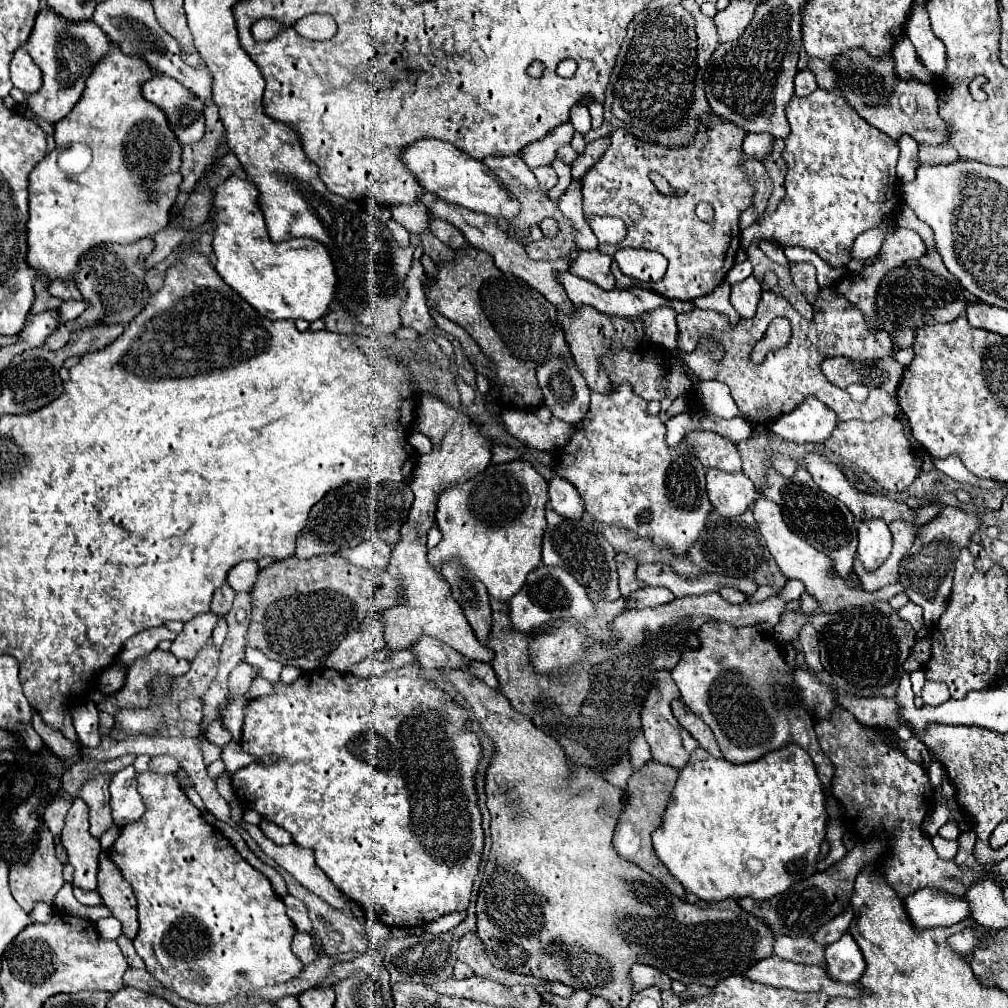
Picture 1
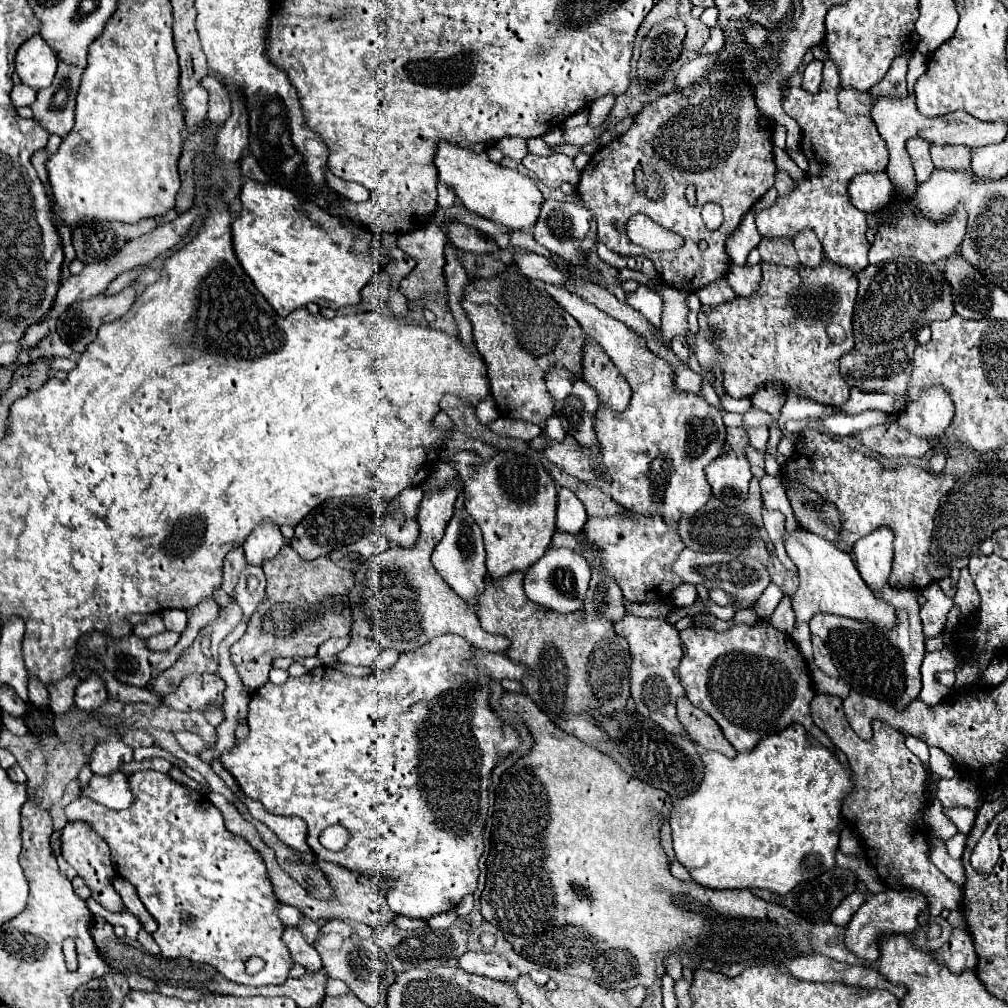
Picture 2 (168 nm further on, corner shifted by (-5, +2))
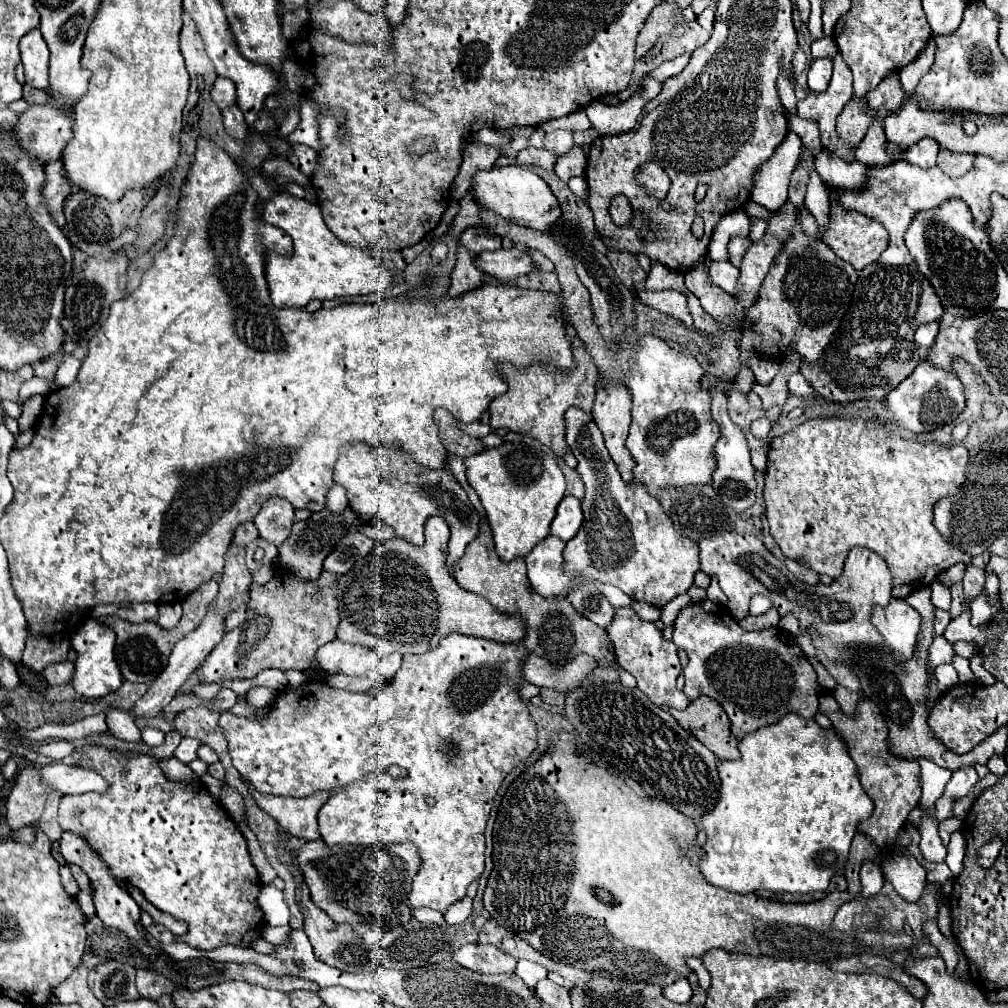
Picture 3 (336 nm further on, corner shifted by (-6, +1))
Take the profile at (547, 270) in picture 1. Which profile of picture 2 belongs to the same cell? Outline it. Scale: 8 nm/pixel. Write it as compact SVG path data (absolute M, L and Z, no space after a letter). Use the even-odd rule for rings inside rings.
M543 283L543 287L579 321L583 331L605 349L633 389L631 403L621 413L599 403L595 413L595 445L581 447L573 435L565 435L563 441L549 439L549 447L543 455L565 473L591 487L599 487L631 513L645 517L661 515L669 527L677 529L683 517L695 517L711 499L705 467L721 455L725 445L727 429L721 413L697 395L679 393L673 385L673 367L665 359L653 355L647 349L645 339L635 335L627 325L599 311L565 287L551 283Z

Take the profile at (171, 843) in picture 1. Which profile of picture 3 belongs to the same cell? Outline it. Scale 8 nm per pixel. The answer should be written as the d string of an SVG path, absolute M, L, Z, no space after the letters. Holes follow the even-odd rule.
M84 746L82 748L82 760L78 760L74 766L80 766L80 768L94 768L94 772L100 772L100 776L104 776L104 780L108 780L108 792L84 792L84 794L78 794L78 796L62 796L60 800L60 810L58 810L58 824L62 826L62 830L70 830L78 836L82 836L94 850L96 854L100 854L100 858L104 860L104 864L108 866L108 872L118 878L118 880L124 880L128 882L130 886L136 886L144 892L144 896L162 912L168 912L172 914L176 920L184 920L188 922L188 934L186 936L178 936L176 940L186 940L190 946L196 946L200 950L212 950L212 948L218 948L222 944L222 940L230 942L232 944L238 944L238 946L252 946L254 940L258 936L262 936L262 930L266 926L266 920L264 920L264 914L256 902L258 898L258 890L260 890L260 880L258 880L258 872L250 860L250 854L248 854L248 848L246 848L246 842L244 842L244 836L240 834L238 826L234 824L234 820L230 818L230 814L226 812L226 808L214 800L206 788L206 784L202 780L194 780L190 784L182 784L182 782L174 782L170 778L164 776L160 764L156 758L148 756L148 754L140 754L140 752L118 752L118 750L108 750L104 746ZM76 808L82 810L82 814L78 816L76 814ZM236 826L236 828L234 828Z

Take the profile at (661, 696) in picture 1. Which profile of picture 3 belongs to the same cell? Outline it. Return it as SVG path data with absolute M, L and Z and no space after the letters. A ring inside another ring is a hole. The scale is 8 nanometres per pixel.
M624 606L624 608L616 610L616 616L612 618L612 624L606 628L606 632L614 644L618 664L636 678L638 688L656 706L660 706L660 708L672 706L678 710L688 706L688 702L690 702L688 696L676 688L676 678L682 670L676 646L674 646L674 642L666 642L662 638L662 632L652 622L642 620L630 606Z

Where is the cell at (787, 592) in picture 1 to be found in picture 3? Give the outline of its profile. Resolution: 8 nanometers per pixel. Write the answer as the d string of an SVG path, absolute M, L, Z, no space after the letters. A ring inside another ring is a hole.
M752 596L750 598L750 614L752 616L758 616L758 614L762 614L762 612L766 612L766 610L770 610L772 608L772 602L770 602L770 598L766 598L766 596Z

